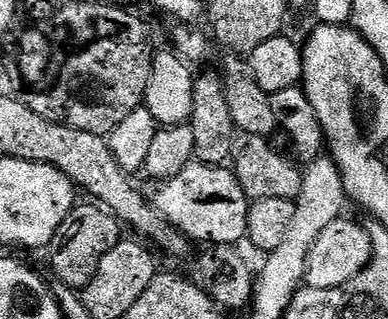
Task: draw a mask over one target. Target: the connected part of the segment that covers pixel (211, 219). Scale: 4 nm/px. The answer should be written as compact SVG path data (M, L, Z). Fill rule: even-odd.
M195 161L176 173L176 177L159 182L157 187L158 192L152 195L154 208L187 239L199 239L202 245L238 245L246 239L251 200L247 199L233 170L225 166L209 167L207 163Z

